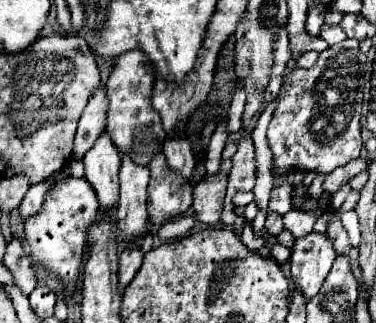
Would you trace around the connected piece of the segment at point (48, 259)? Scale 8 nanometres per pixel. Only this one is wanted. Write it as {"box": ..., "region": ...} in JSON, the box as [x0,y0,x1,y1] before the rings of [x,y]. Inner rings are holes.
{"box":[25,177,99,291],"region":[[[69,177],[61,183],[55,183],[47,195],[39,213],[25,221],[27,245],[31,249],[31,259],[45,267],[47,271],[59,275],[67,285],[67,291],[75,291],[77,271],[83,261],[83,249],[87,245],[87,229],[95,215],[99,213],[99,203],[93,187],[85,179]]]}

